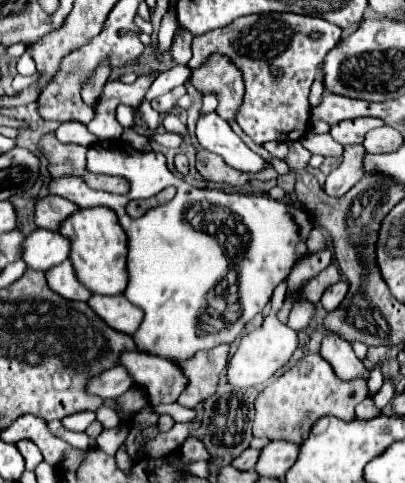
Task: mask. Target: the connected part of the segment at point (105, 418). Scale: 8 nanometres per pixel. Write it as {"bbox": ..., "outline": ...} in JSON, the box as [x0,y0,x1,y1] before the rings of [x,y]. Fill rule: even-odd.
{"bbox":[97,407,121,429],"outline":[[[101,407],[99,411],[97,411],[97,421],[105,427],[105,429],[111,429],[111,427],[117,427],[121,421],[119,421],[119,417],[117,417],[117,413],[115,411],[111,411],[109,407]]]}

